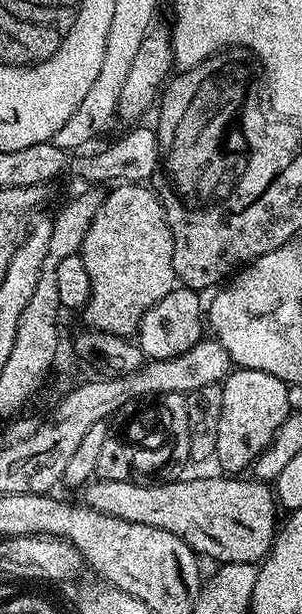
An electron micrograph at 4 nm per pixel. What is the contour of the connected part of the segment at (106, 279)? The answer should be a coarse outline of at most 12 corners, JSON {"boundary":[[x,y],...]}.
{"boundary":[[145,184],[106,193],[80,256],[84,325],[136,335],[178,289]]}

